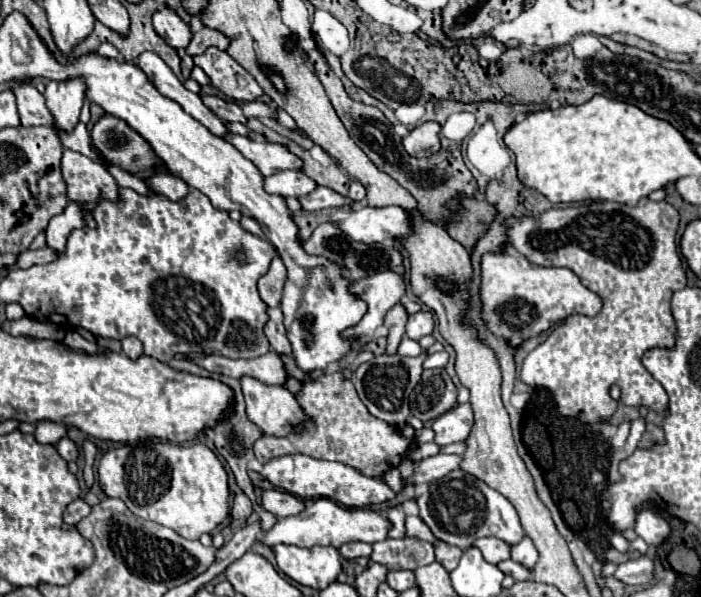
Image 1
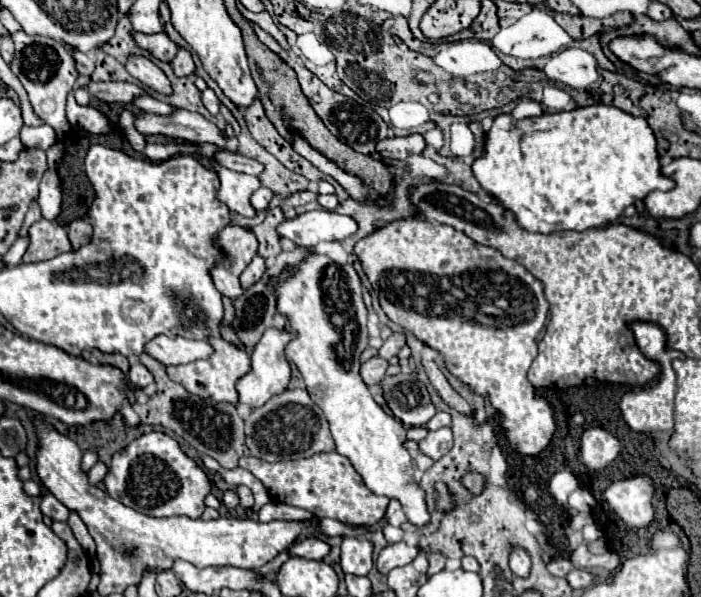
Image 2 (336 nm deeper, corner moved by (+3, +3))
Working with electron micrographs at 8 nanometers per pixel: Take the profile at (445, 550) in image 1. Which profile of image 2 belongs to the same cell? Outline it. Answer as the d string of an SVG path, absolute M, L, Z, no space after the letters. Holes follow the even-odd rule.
M428 554L428 562L430 562L430 568L428 568L428 576L432 576L432 574L436 574L436 572L440 572L440 570L444 570L444 566L446 566L446 556L444 554Z

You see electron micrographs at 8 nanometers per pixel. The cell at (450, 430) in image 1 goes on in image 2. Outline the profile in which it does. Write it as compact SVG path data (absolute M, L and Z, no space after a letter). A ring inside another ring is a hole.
M448 426L438 428L438 430L430 430L428 436L418 442L418 446L420 446L420 452L438 460L452 448L452 430Z

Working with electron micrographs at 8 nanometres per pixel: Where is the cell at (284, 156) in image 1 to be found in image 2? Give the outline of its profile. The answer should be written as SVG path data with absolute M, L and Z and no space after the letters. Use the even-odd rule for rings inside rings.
M182 108L172 116L138 112L134 124L142 134L164 134L190 142L210 142L226 150L226 136L222 130L218 130L216 124L212 124L204 116L198 116L196 112L186 112Z

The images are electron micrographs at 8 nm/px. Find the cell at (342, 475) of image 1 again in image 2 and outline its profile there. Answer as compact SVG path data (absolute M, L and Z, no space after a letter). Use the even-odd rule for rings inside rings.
M338 452L280 462L264 462L254 456L246 456L240 460L240 468L250 470L266 486L272 500L304 508L320 518L336 518L346 524L372 526L384 518L390 502L386 496L376 496L374 492L370 492L350 460L346 460L346 456L340 456Z

